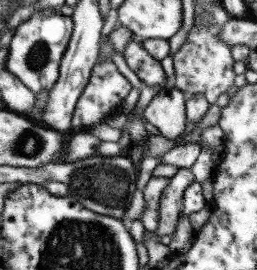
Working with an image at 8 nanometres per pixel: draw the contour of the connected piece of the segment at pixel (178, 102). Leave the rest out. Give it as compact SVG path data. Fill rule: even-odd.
M175 88L161 90L148 101L146 109L141 114L142 121L154 126L160 136L167 140L177 139L187 125L186 97Z

